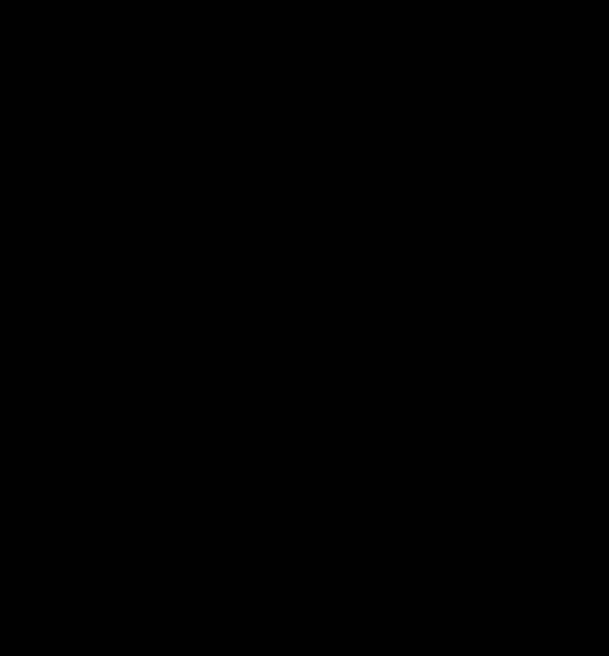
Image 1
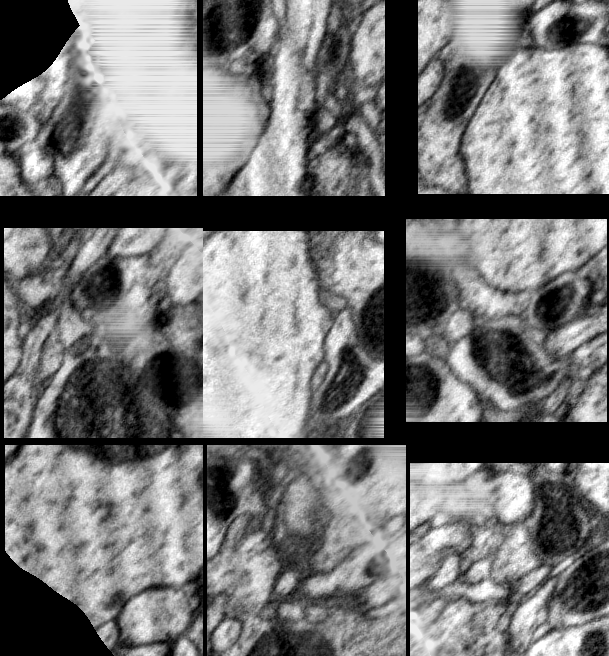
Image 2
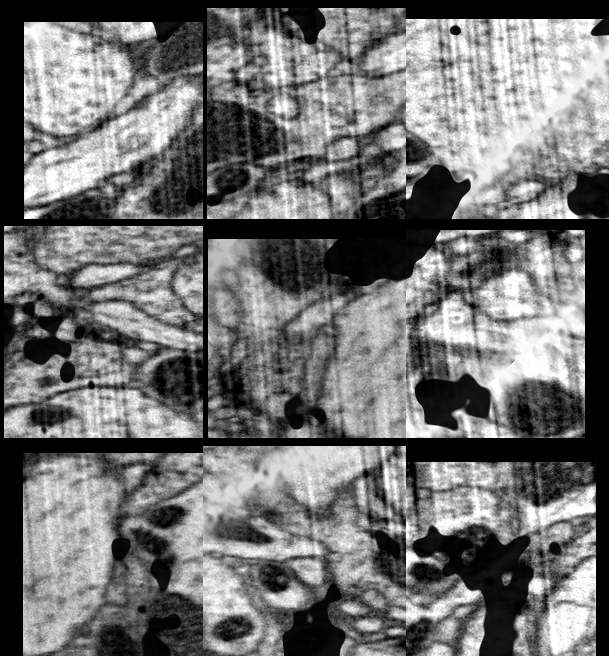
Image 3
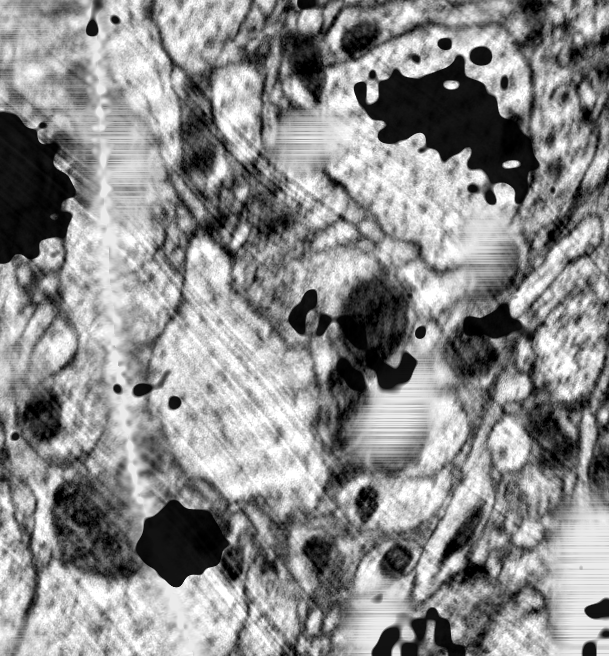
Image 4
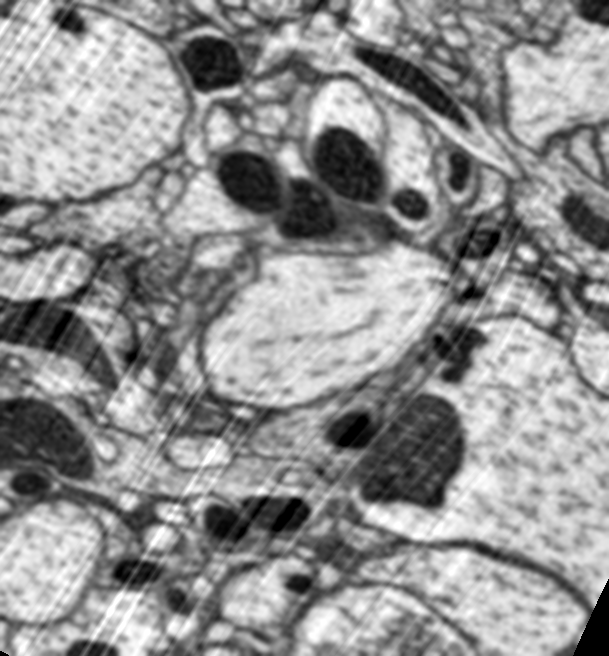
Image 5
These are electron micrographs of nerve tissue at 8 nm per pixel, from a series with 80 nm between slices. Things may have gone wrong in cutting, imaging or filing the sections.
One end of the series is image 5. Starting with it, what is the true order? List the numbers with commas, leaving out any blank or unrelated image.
5, 3, 4, 2

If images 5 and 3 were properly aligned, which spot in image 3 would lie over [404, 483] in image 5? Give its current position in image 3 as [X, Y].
[562, 470]

